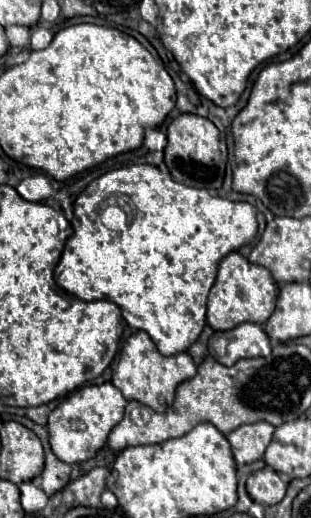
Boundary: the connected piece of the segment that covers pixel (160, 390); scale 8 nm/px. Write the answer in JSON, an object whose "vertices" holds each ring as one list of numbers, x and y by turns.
{"vertices":[[136,332,132,334,122,352,120,352,120,362,114,368,114,378,112,384,124,394,126,400,136,400,146,406,150,406,156,412,164,412,172,402,174,402,174,392,176,386,196,374,196,364,190,358,188,352,180,352,174,356,162,356,150,336,146,332]]}

